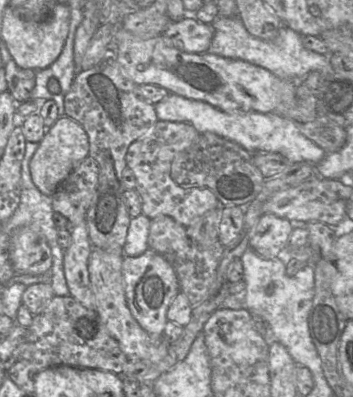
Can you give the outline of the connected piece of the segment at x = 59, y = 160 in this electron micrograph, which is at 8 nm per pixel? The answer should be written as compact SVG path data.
M64 115L59 116L56 122L47 128L38 145L29 163L31 178L41 193L52 196L71 171L89 156L88 135L77 121Z

